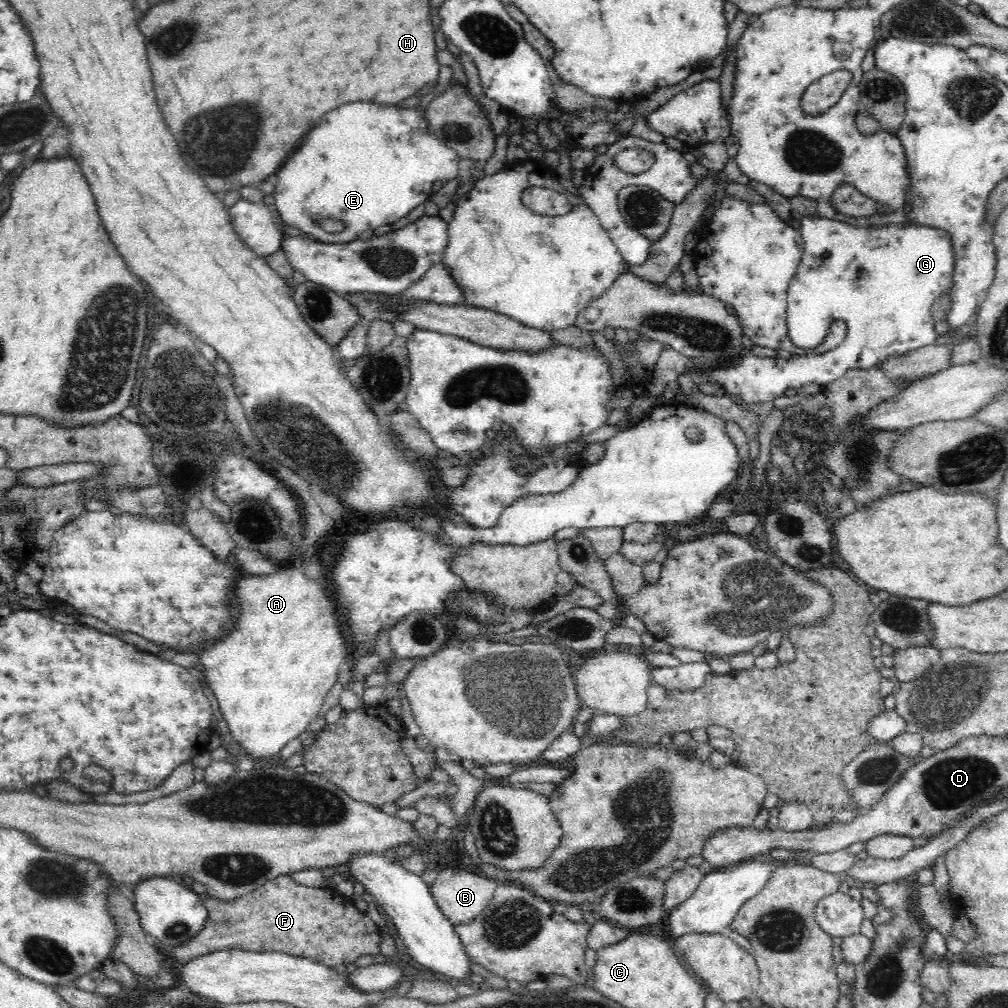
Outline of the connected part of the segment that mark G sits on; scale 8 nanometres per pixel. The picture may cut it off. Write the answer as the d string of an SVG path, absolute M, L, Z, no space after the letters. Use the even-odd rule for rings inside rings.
M817 213L802 217L799 230L804 240L802 262L787 290L787 326L790 339L794 345L803 349L814 348L824 342L834 321L844 320L847 324L845 342L827 353L822 353L822 360L804 360L802 372L806 376L770 376L770 368L766 368L766 356L758 357L751 353L739 356L730 366L720 365L706 372L708 382L721 386L725 395L734 402L742 400L748 404L760 404L784 396L788 388L799 389L814 382L824 386L842 378L848 370L876 367L879 362L884 362L892 355L903 355L934 344L939 336L930 308L953 282L955 255L952 238L947 231L917 223L908 226L897 226L894 223L880 228L869 228L831 220Z

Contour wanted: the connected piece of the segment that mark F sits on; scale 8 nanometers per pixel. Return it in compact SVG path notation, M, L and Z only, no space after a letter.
M282 875L267 880L256 890L243 894L236 900L224 902L207 895L203 898L204 907L208 909L208 920L192 940L182 946L166 947L168 956L179 963L188 963L201 955L226 949L242 949L256 953L278 952L291 956L310 958L314 962L334 968L338 964L354 964L360 956L370 954L376 957L381 954L380 934L378 927L366 913L356 909L352 899L338 893L336 888L304 886L292 879L291 875Z

